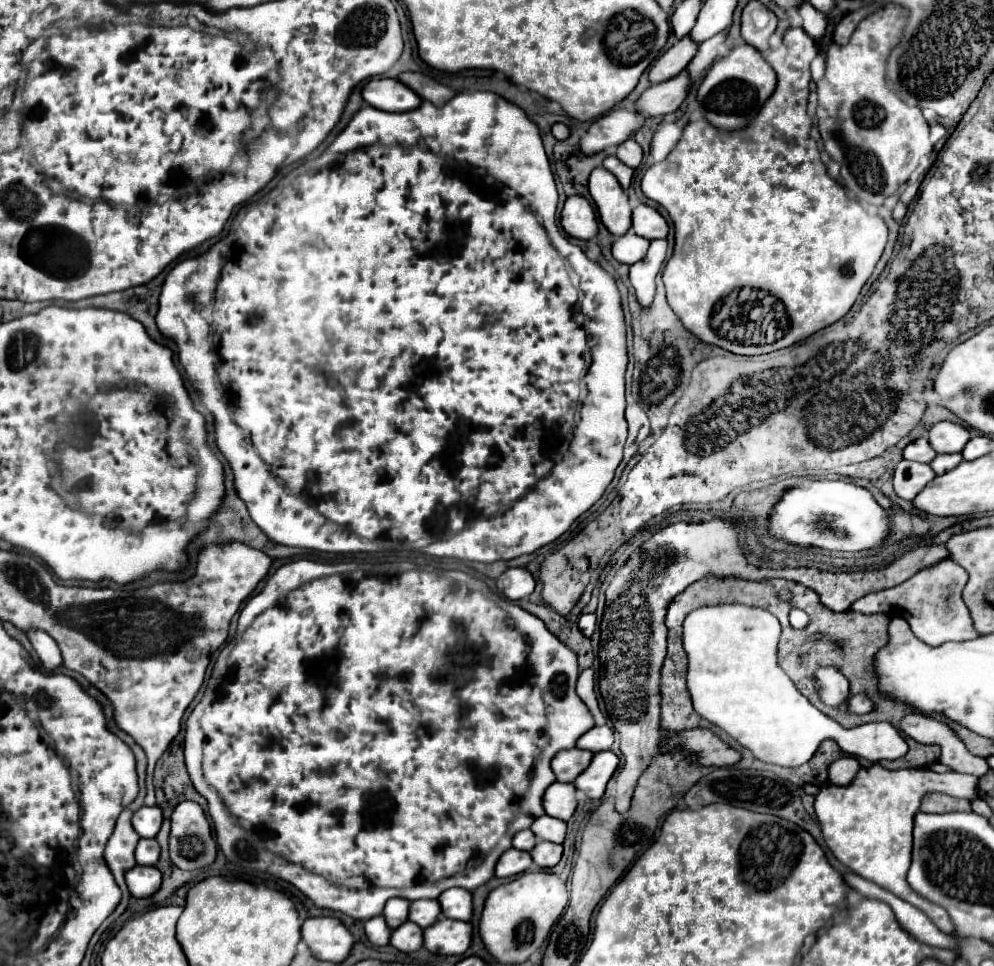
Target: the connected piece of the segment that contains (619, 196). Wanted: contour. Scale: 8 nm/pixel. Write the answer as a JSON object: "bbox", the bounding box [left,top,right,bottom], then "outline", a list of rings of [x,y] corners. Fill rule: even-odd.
{"bbox":[589,168,631,236],"outline":[[[595,168],[589,176],[589,194],[597,204],[599,218],[615,236],[623,236],[631,228],[631,206],[617,178],[605,168]]]}

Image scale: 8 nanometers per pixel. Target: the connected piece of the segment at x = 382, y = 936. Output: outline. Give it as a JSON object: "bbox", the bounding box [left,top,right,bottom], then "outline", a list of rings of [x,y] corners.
{"bbox":[365,916,391,946],"outline":[[[373,916],[373,918],[365,920],[365,934],[367,934],[367,938],[369,938],[371,944],[375,944],[375,946],[387,946],[391,930],[385,924],[383,916]]]}

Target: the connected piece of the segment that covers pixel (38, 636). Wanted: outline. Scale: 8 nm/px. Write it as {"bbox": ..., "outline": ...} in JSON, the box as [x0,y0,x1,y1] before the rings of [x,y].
{"bbox":[27,630,63,670],"outline":[[[29,630],[27,638],[31,640],[31,644],[33,644],[33,648],[41,660],[41,666],[45,670],[55,670],[61,666],[61,662],[63,662],[61,650],[49,634],[45,634],[41,630]]]}

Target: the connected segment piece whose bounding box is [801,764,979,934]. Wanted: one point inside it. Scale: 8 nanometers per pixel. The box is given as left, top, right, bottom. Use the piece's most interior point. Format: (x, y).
(867, 825)

